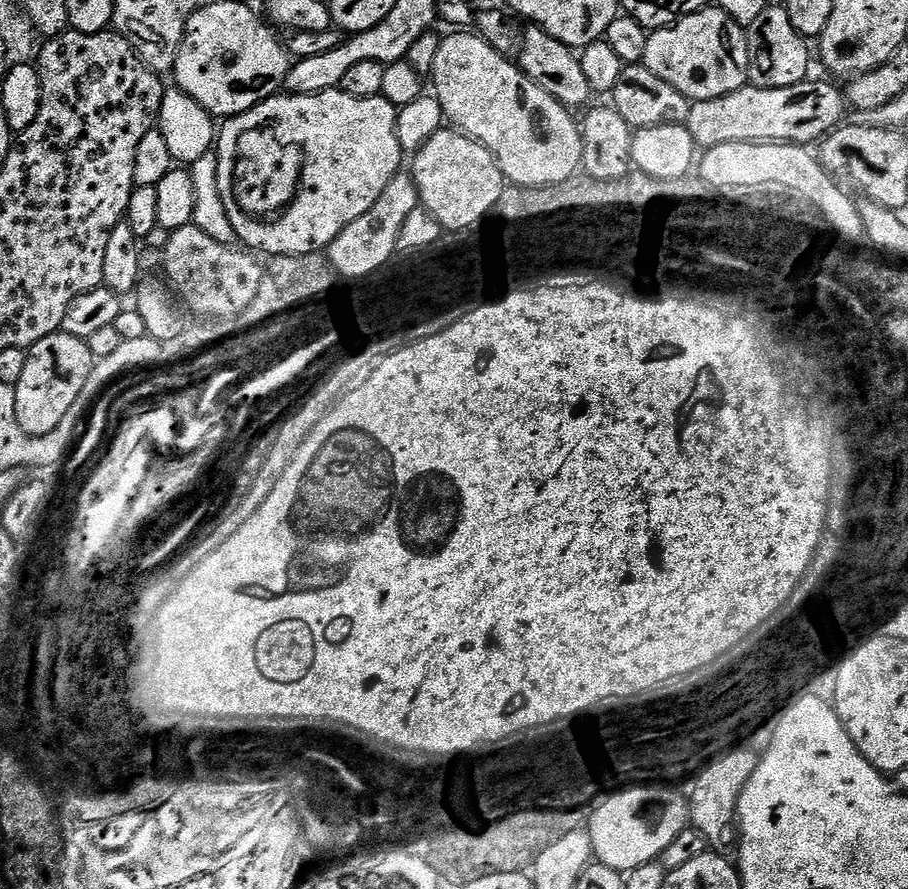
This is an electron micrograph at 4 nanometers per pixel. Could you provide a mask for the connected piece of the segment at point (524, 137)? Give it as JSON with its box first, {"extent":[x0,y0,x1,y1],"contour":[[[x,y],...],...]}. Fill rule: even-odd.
{"extent":[430,30,584,188],"contour":[[[456,30],[451,34],[453,34],[453,36],[447,37],[447,35],[445,35],[443,39],[441,39],[440,45],[438,46],[438,54],[435,55],[430,75],[430,84],[432,82],[433,86],[436,87],[436,89],[434,89],[434,95],[444,107],[445,117],[447,117],[451,123],[453,120],[453,122],[457,124],[453,125],[455,125],[461,133],[471,136],[472,139],[477,140],[479,144],[485,144],[490,150],[490,154],[498,162],[498,166],[504,171],[505,181],[511,182],[513,185],[522,188],[544,188],[548,184],[560,184],[563,180],[569,180],[571,176],[577,175],[578,169],[581,167],[584,159],[584,142],[582,139],[581,125],[577,123],[577,121],[576,124],[572,121],[573,113],[569,111],[565,105],[561,104],[559,100],[554,99],[549,92],[542,90],[542,86],[537,84],[535,80],[524,75],[509,57],[491,48],[491,46],[485,42],[483,36],[479,34],[467,36],[470,34],[464,30]]]}

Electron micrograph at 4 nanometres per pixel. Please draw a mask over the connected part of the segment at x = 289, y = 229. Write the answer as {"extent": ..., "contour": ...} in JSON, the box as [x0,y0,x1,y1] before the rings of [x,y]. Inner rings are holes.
{"extent":[240,88,406,258],"contour":[[[331,88],[325,92],[314,92],[310,96],[284,94],[284,112],[296,120],[296,141],[308,148],[308,172],[304,175],[304,192],[296,200],[296,208],[291,208],[284,220],[284,232],[264,232],[264,228],[256,228],[256,224],[246,226],[240,224],[241,245],[265,252],[268,258],[274,256],[305,256],[315,252],[323,253],[329,244],[350,226],[350,222],[358,222],[382,198],[382,190],[390,186],[395,176],[401,175],[400,163],[405,163],[406,154],[400,148],[396,133],[396,105],[391,104],[383,94],[374,98],[354,98],[354,94],[346,94],[339,88]]]}

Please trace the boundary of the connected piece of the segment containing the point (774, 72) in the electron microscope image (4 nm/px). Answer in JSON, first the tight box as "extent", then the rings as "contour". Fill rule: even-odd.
{"extent":[746,6,814,88],"contour":[[[769,6],[746,28],[748,33],[748,79],[757,88],[781,88],[794,86],[809,79],[808,67],[814,64],[814,56],[808,53],[809,41],[790,22],[790,14],[782,6]]]}

